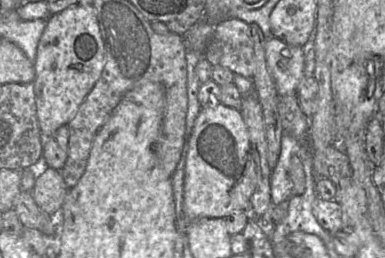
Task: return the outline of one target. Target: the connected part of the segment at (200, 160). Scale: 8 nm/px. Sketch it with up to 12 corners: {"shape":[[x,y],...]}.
{"shape":[[201,107],[187,221],[246,211],[255,161],[241,112]]}

